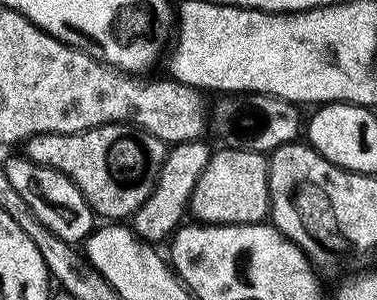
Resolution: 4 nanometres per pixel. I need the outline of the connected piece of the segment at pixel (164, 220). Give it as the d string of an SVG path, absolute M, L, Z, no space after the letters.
M191 141L173 145L168 150L168 161L162 167L160 178L150 199L136 212L134 232L143 241L149 243L167 242L181 228L184 213L189 212L192 196L198 187L198 179L212 162L213 150L207 149L204 141Z

